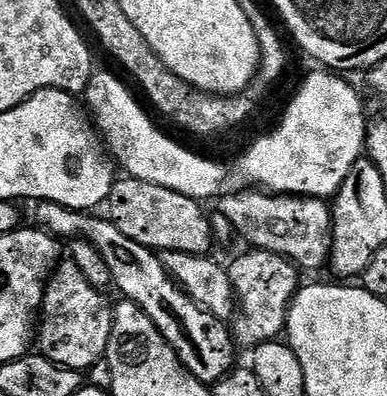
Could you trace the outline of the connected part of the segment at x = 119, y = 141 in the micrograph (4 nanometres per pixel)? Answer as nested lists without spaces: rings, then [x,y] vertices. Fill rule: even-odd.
[[[102,71],[95,72],[84,94],[84,101],[88,109],[90,104],[93,124],[104,138],[111,158],[120,165],[122,161],[129,176],[168,187],[185,197],[188,197],[188,191],[184,191],[188,185],[208,185],[208,181],[212,181],[212,171],[219,168],[214,167],[214,159],[201,157],[200,154],[185,149],[180,142],[173,141],[169,132],[164,131],[158,137],[162,129],[154,133],[159,126],[138,106],[137,99],[126,90],[126,85],[120,78]]]

